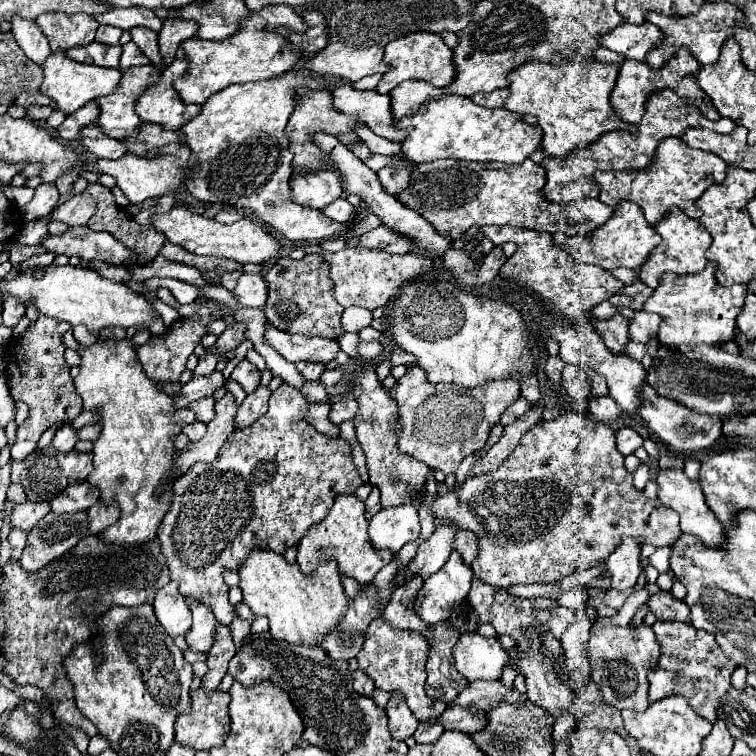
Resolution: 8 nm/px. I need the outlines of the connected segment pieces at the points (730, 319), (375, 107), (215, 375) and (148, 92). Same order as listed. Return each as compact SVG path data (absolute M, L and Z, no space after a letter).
M708 262L706 270L698 274L680 276L680 274L666 272L660 276L658 288L642 306L644 312L656 312L658 316L664 318L656 336L660 344L676 348L680 344L700 344L700 342L720 344L734 338L736 316L740 314L740 306L744 302L747 285L720 286L716 282L715 269L715 263Z
M338 84L332 90L334 108L342 114L360 118L374 134L388 140L400 138L400 130L392 122L392 110L388 110L390 98L376 90L358 90L352 84Z
M212 372L210 376L204 376L204 378L196 378L196 376L194 376L190 382L182 384L182 392L180 392L178 396L172 394L172 402L174 402L176 410L186 408L186 406L188 406L190 402L194 402L194 400L212 396L222 384L224 384L222 372Z
M176 58L160 74L160 82L148 86L140 94L140 98L136 100L136 114L144 122L160 124L164 130L180 130L202 110L200 106L184 104L180 96L176 96L176 90L172 88L172 82L176 80L176 76L180 78L186 68L188 68L188 62L184 58Z

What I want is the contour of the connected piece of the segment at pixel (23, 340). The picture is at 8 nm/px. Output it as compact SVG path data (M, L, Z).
M38 316L38 322L28 328L20 338L12 338L4 346L4 360L8 364L8 386L14 400L28 404L30 418L18 426L16 440L12 444L12 458L24 460L38 444L44 430L54 424L70 422L82 412L82 398L74 392L70 378L70 366L64 360L64 332L70 330L68 322Z

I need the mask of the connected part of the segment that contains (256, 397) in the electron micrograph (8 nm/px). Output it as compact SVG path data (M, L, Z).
M266 386L248 394L234 416L236 428L246 428L246 426L254 424L268 410L268 398L270 398L270 390Z

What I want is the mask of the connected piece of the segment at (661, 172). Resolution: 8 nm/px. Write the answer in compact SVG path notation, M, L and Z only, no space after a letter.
M670 136L658 144L650 166L644 170L596 172L596 184L600 186L598 200L608 206L616 206L620 200L636 202L642 208L648 224L652 226L658 220L662 220L662 216L668 214L670 206L678 206L688 218L700 218L696 200L710 184L714 182L720 184L724 180L724 174L726 174L726 162L722 158L718 158L716 154L688 148L682 140Z

